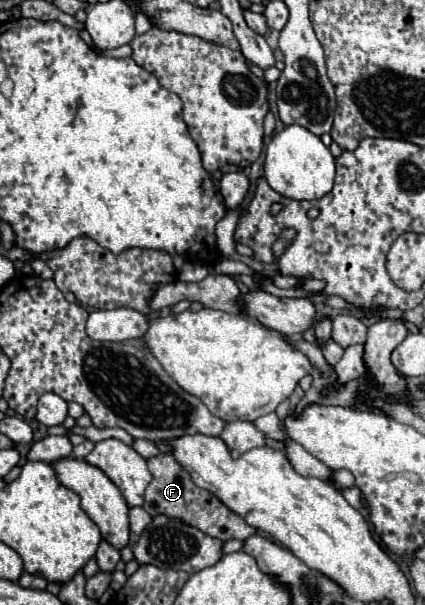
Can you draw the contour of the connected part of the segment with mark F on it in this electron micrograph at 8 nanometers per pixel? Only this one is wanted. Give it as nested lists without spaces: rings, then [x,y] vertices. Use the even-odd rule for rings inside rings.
[[[159,453],[151,459],[147,459],[147,465],[149,465],[149,471],[153,473],[153,481],[149,483],[147,491],[145,491],[145,503],[143,503],[143,509],[149,513],[149,515],[169,515],[169,517],[177,517],[197,529],[201,529],[205,535],[209,537],[217,537],[221,541],[229,541],[229,539],[241,539],[245,541],[247,537],[255,535],[257,531],[247,525],[237,513],[233,513],[229,507],[225,507],[217,497],[213,497],[209,491],[205,489],[199,489],[187,471],[183,471],[179,467],[179,463],[173,459],[173,455],[165,455],[165,453]]]

